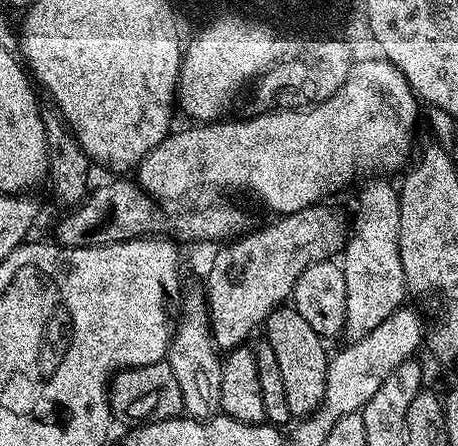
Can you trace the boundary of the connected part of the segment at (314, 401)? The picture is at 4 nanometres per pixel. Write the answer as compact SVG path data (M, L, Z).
M292 305L274 307L263 324L264 342L274 351L279 364L279 373L283 376L283 389L287 389L287 406L291 408L291 416L308 417L319 408L327 393L327 369L331 358L325 352L326 340L321 338L307 320Z

